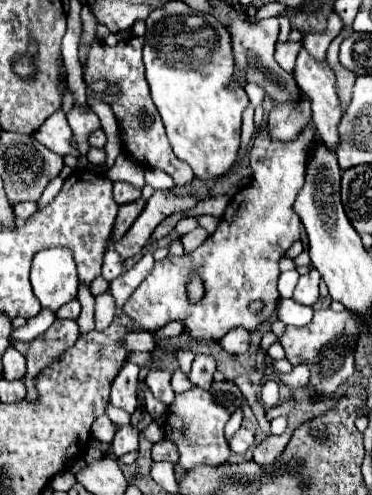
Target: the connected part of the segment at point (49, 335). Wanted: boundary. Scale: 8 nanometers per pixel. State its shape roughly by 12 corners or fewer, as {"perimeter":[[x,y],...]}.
{"perimeter":[[56,320],[32,342],[16,342],[28,360],[26,402],[36,378],[78,340],[74,320]]}

